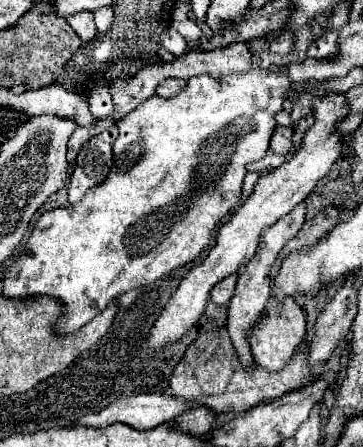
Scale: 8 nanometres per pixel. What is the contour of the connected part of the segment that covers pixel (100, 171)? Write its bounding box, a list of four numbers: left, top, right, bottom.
[69,128,117,202]

